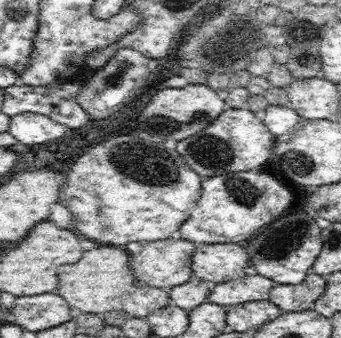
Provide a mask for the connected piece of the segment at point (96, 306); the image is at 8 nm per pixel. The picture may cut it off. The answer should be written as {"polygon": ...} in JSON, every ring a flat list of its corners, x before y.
{"polygon":[[98,247,92,251,86,251,84,257,78,263,64,265,58,271,58,293,66,299,70,307,78,307,84,313,104,313,114,311,122,307,120,297,129,293,134,288,132,282,134,275,131,267,128,267,130,253,116,247]]}

